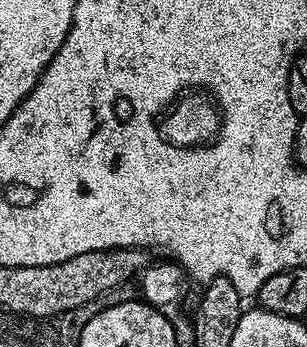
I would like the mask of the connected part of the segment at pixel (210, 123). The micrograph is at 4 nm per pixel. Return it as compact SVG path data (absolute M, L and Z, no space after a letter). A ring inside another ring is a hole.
M186 82L186 86L178 86L178 90L154 110L150 123L162 146L182 154L206 154L206 150L214 150L214 146L222 142L222 134L226 134L226 109L222 108L222 98L218 98L214 86L206 82Z

